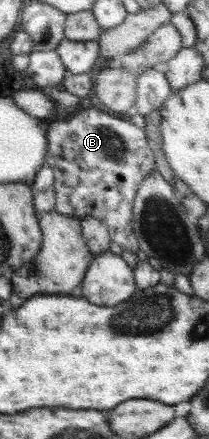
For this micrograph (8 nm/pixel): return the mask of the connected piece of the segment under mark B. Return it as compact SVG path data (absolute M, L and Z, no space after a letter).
M85 108L75 115L64 115L61 120L46 125L46 129L48 143L45 164L55 173L56 211L81 219L94 216L108 226L112 240L123 250L139 252L140 243L134 232L134 202L141 183L157 168L156 153L149 144L146 129L97 108Z

